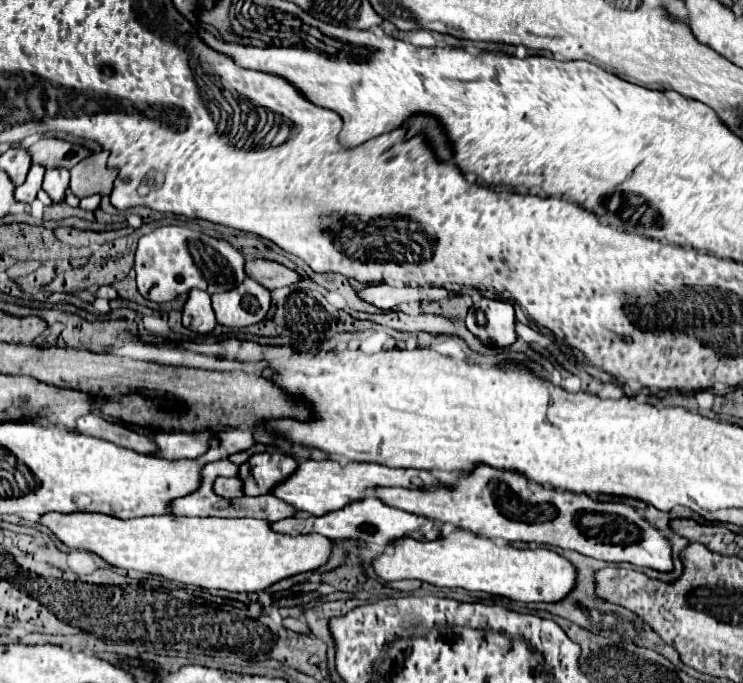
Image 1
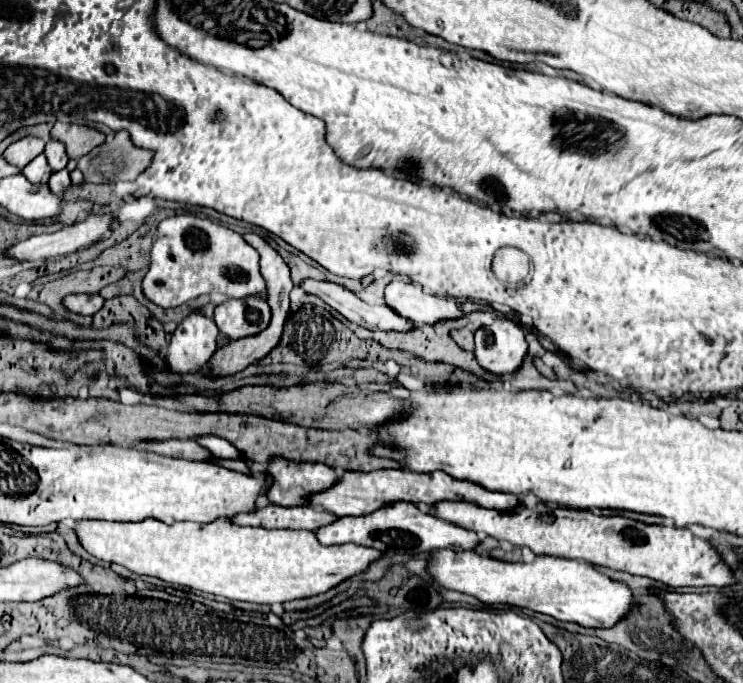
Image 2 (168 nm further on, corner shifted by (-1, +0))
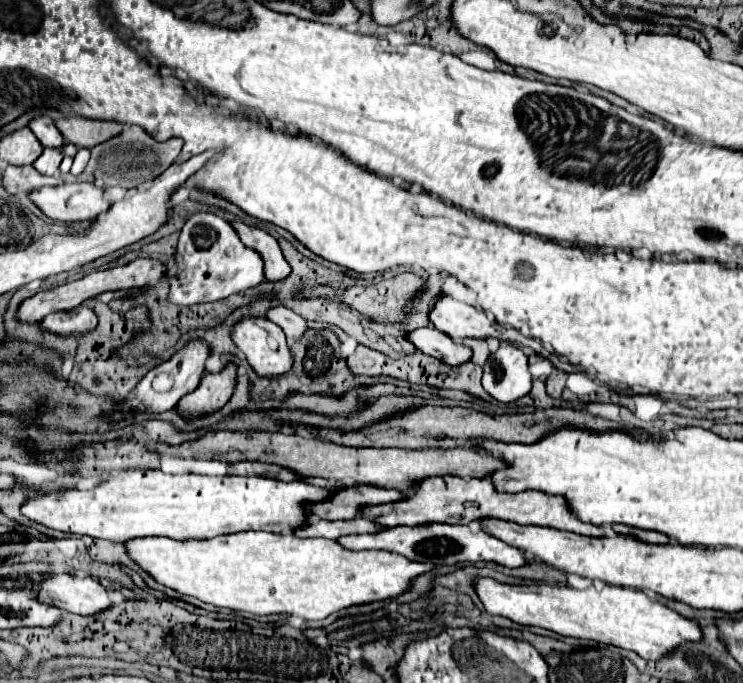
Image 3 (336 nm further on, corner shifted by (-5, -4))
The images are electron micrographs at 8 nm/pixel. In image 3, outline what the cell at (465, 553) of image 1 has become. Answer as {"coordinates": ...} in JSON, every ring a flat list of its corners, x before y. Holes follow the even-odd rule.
{"coordinates":[[474,577,474,591,480,597,488,615,502,615,520,625,536,625,550,629,558,635,588,639,596,643,608,643,622,649,636,651,644,659,660,659,682,641,698,641,702,637,700,625,674,613,660,601,654,601,644,591,604,585,596,589,594,585,586,589,574,589,572,585,504,585,490,577]]}

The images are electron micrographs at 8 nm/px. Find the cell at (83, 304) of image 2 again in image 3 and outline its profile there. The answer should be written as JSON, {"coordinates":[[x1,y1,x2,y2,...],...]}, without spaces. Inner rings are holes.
{"coordinates":[[74,307,70,311,60,311,60,313,52,313,48,317,42,319,42,329,48,329,52,333,88,333,96,327,98,317,96,313,86,307]]}

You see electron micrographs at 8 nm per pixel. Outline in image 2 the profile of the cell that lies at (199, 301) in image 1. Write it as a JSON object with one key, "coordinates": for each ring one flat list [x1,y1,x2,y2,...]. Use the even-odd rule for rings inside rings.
{"coordinates":[[202,313,188,315,174,331,164,365,172,373,198,373,216,351,218,327]]}

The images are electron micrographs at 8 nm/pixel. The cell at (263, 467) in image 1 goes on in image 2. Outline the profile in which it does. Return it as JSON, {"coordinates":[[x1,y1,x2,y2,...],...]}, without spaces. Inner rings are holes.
{"coordinates":[[272,459,268,465,270,487,266,497,284,507,306,507,310,497,334,487,340,473,322,463,288,463,286,459]]}

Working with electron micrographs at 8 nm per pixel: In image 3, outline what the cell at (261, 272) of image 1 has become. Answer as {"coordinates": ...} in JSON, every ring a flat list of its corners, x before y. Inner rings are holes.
{"coordinates":[[422,327,422,329,414,329,406,335,406,339,422,353,432,355,448,365,456,365,456,363,466,363,472,357,472,351,468,347,458,347,452,343,452,339,440,331,436,331,434,327]]}

